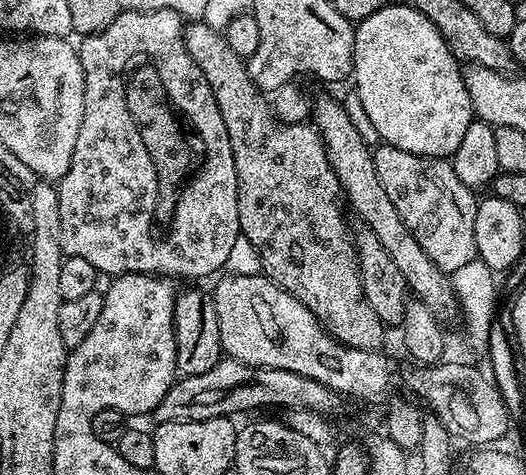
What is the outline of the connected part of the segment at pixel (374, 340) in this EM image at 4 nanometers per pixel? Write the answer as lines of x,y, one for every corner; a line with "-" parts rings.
190,22
185,25
184,35
188,52
192,54
196,66
200,66
200,74
204,74
208,78
208,86
212,86
214,107
224,118
224,126
228,130
228,142
232,142
232,158
236,162
236,178
238,179
240,233
248,238
249,244
256,246
258,257
262,263
262,272
273,284
280,286
288,294
292,294
292,298
296,298
304,306
308,306
308,310
312,310
312,314
316,319
326,327
328,335
336,337
342,344
347,344
353,348
381,349
383,347
382,339
385,338
388,328
387,325
380,322
380,318
376,318
376,310
372,310
372,306
368,306
368,298
364,298
362,275
358,273
358,250
355,241
352,239
352,232
350,236
349,230
346,229
346,216
342,213
342,206
344,210
342,197
344,191
341,185
338,184
338,178
333,169
330,168
328,154
321,134
319,134
313,123
284,124
274,115
274,109
267,93
260,91
256,86
256,82
252,82
252,78
246,69
246,60
238,56
236,50
232,50
232,46
228,46
225,35
221,31
212,29
211,26
203,22

